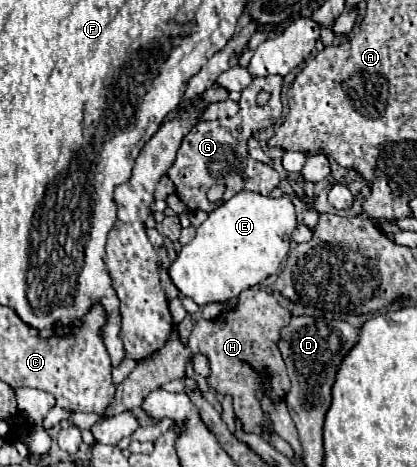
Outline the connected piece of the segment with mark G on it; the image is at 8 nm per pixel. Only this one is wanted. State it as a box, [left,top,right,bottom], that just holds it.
[167,75,283,211]

